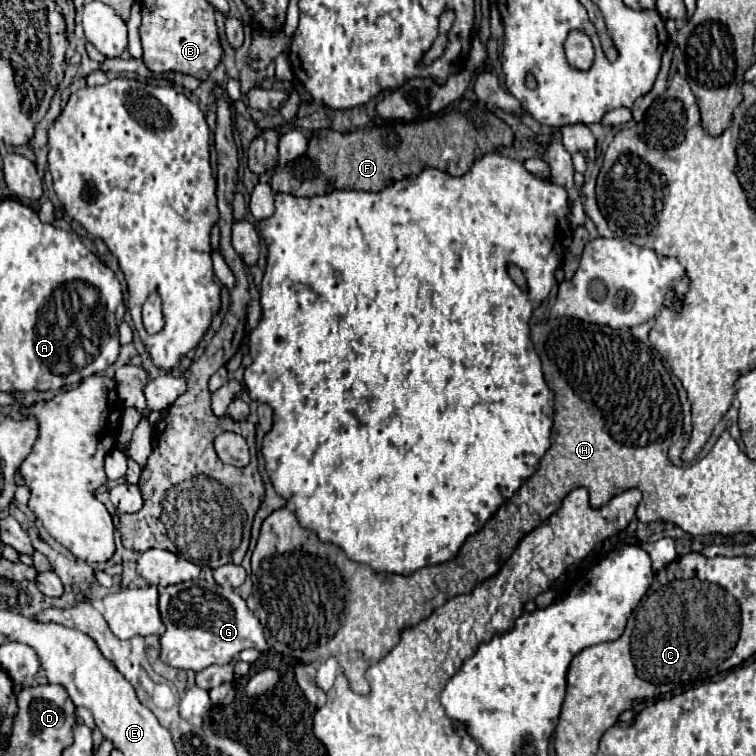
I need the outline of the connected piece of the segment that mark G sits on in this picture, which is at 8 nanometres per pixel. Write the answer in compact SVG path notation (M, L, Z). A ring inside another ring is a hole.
M207 573L207 581L185 581L179 585L169 585L159 593L159 611L161 619L165 625L165 633L159 635L159 659L171 667L185 669L185 671L203 671L211 665L227 665L233 659L239 657L243 649L257 649L257 651L267 651L267 643L263 637L263 629L255 613L245 605L245 601L233 591L233 589L221 589L217 585L211 585L209 579L211 575Z

